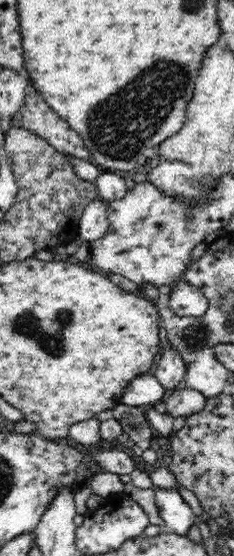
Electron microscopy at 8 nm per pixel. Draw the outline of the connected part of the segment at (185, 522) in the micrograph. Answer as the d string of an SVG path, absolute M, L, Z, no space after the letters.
M153 489L156 491L156 506L159 515L165 521L165 525L169 527L170 531L186 535L190 527L198 521L189 504L183 500L177 490Z

